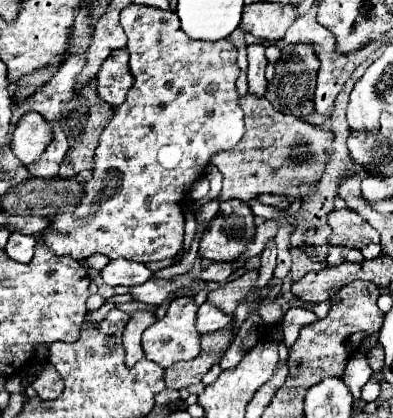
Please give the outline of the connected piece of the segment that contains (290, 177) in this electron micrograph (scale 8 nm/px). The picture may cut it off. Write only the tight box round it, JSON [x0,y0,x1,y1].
[212,93,334,201]

